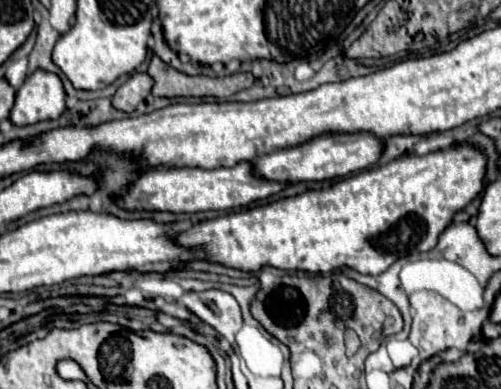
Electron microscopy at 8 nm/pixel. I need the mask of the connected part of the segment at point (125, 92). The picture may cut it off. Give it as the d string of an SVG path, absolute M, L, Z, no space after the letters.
M133 73L131 79L117 89L113 97L113 107L125 113L135 111L135 107L151 93L151 87L153 79L147 73Z

